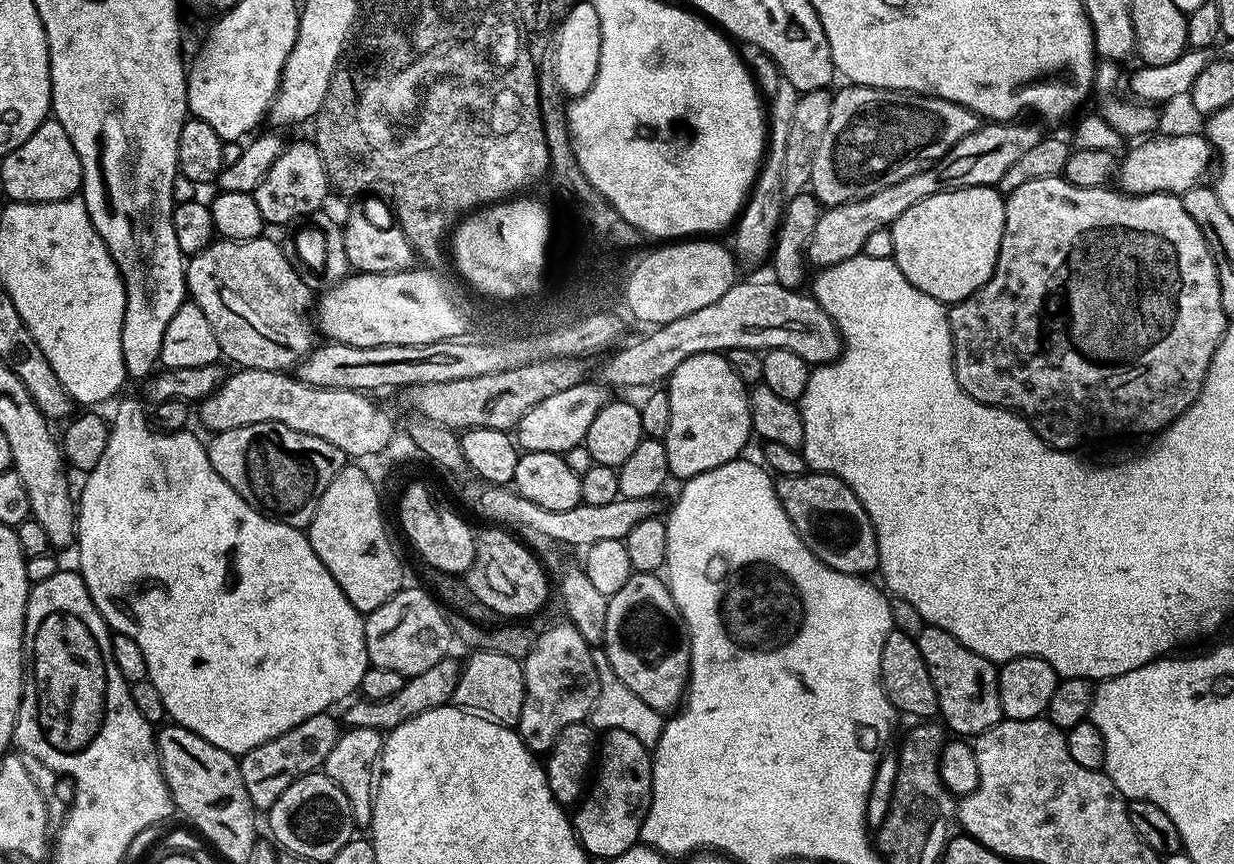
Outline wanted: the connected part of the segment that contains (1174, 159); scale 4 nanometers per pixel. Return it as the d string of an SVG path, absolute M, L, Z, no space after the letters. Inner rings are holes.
M1172 131L1151 132L1128 141L1128 157L1118 164L1118 188L1121 193L1129 196L1145 196L1155 192L1183 194L1203 181L1200 179L1207 174L1208 167L1211 164L1213 167L1214 153L1195 140L1189 140L1187 135Z

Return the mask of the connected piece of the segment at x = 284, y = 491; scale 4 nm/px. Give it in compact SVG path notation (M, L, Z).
M278 421L258 422L257 425L240 426L237 429L217 432L206 444L210 466L218 470L234 491L248 504L259 508L266 516L280 520L295 528L304 530L314 518L318 502L330 486L330 482L342 469L346 467L346 457L338 446L332 446L325 439L313 434L299 433L290 426L280 425Z

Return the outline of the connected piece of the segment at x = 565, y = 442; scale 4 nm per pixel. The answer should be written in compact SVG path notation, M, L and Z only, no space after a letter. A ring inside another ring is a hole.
M581 382L570 386L570 390L562 390L562 394L554 394L550 398L546 398L544 402L538 402L536 406L521 417L514 429L514 436L519 447L524 452L558 452L563 454L574 446L583 444L586 438L586 430L590 430L590 422L594 422L598 410L604 407L606 403L603 392L605 389L599 383L596 384Z

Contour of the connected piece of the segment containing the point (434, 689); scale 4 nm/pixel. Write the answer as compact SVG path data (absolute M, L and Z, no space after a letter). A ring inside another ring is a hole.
M442 659L438 662L438 666L430 666L430 670L422 670L422 674L407 677L402 690L398 690L398 694L394 694L394 698L389 700L349 699L343 705L343 708L345 707L344 718L342 717L343 723L348 728L391 730L418 714L426 714L426 710L445 707L455 697L456 687L460 681L462 671L461 661L458 662L452 659Z

